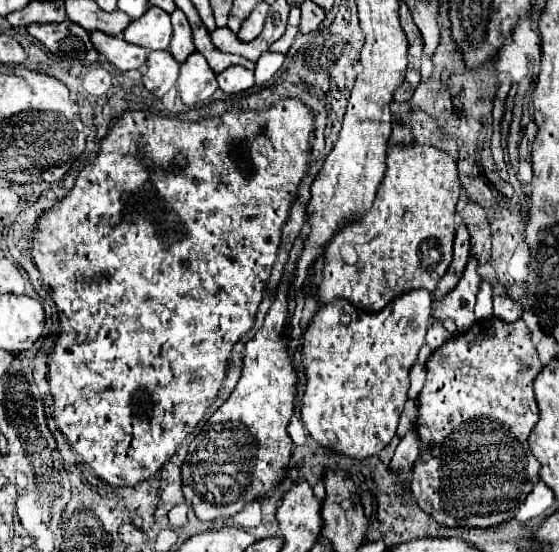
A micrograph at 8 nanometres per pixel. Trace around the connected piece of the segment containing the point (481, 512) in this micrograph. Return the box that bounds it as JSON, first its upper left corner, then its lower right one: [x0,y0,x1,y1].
[411,318,543,528]

